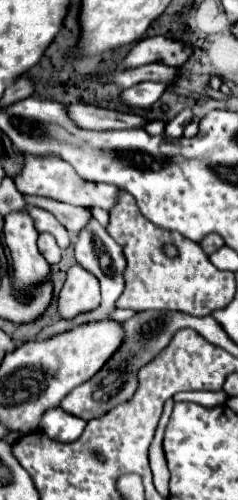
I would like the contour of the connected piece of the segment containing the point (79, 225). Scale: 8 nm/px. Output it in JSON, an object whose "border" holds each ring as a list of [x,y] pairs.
{"border":[[[26,198],[26,202],[30,206],[38,206],[38,208],[52,212],[56,220],[72,234],[78,234],[92,220],[92,214],[88,208],[76,208],[76,206],[68,206],[62,202],[52,202],[50,198]]]}

